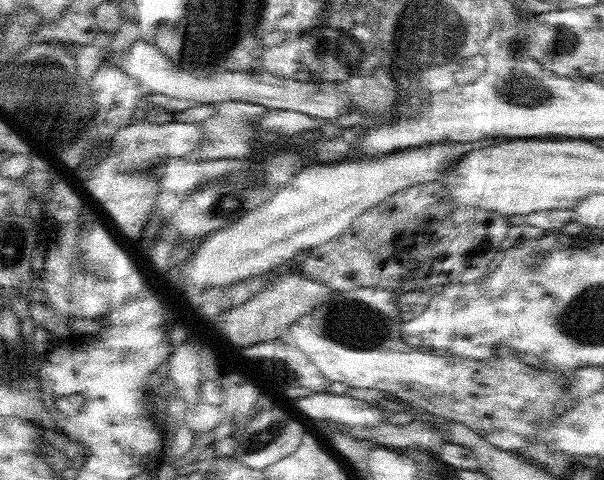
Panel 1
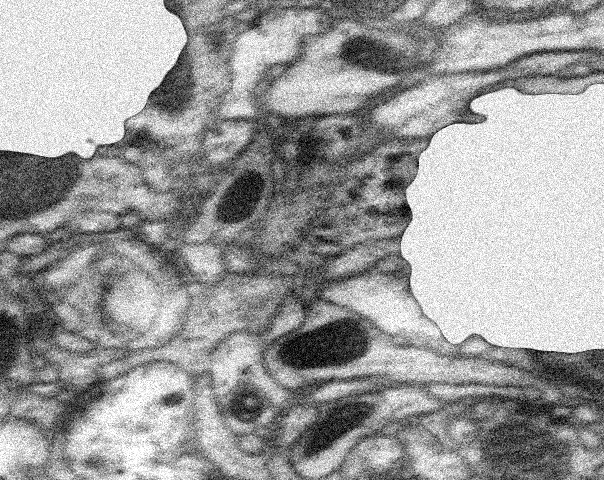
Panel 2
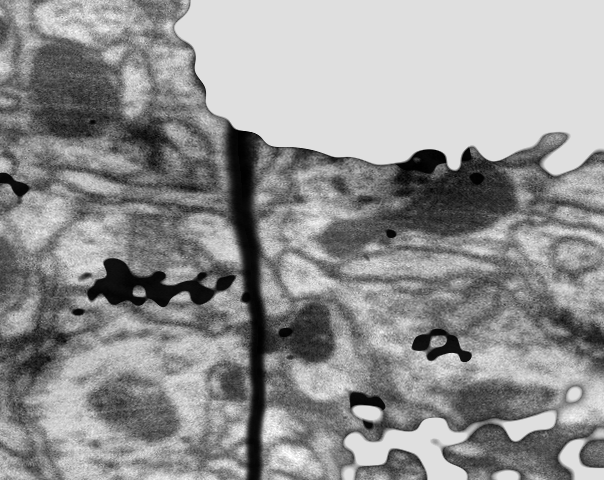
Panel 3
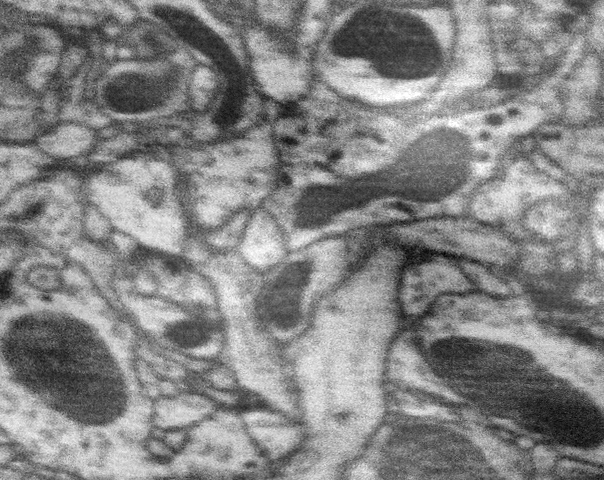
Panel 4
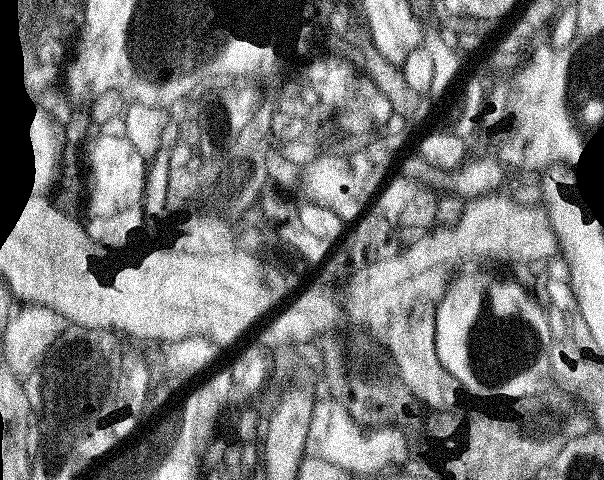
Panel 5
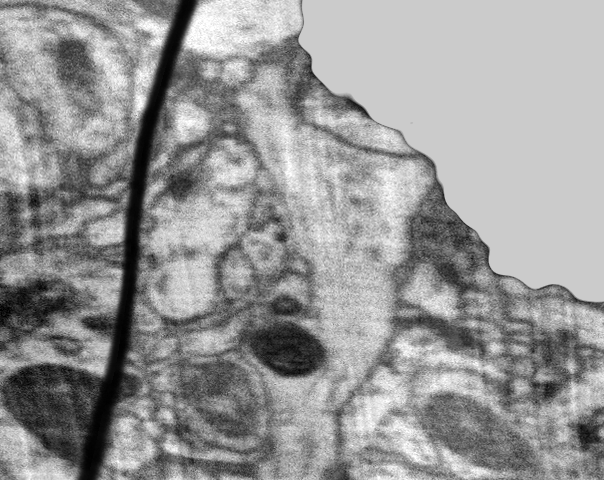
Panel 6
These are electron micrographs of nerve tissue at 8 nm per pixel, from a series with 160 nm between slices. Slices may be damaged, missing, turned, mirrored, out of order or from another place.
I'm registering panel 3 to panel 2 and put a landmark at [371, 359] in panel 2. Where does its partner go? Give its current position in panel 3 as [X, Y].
[323, 369]

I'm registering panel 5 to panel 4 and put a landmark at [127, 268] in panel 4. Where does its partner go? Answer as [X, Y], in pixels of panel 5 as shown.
[278, 93]

